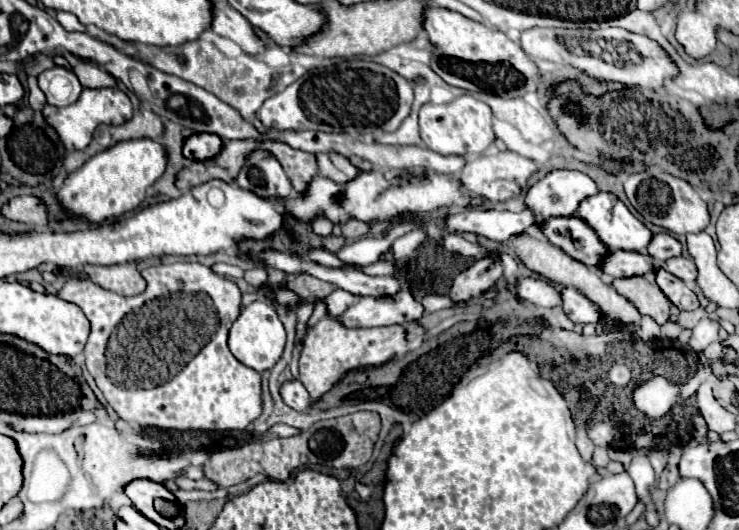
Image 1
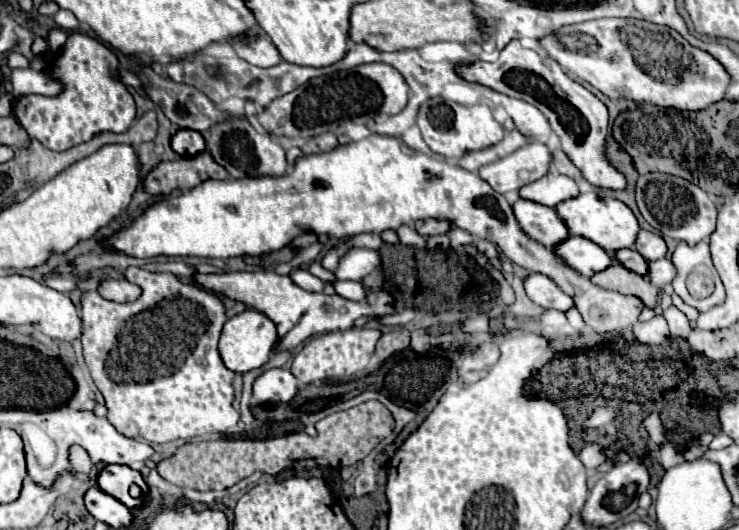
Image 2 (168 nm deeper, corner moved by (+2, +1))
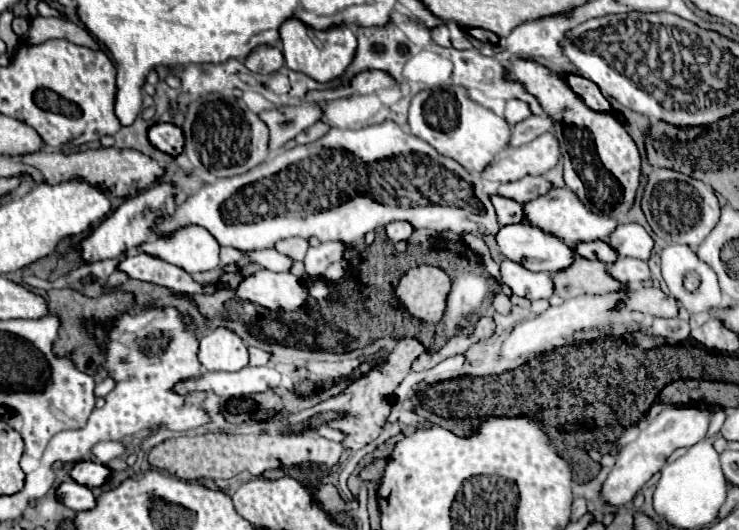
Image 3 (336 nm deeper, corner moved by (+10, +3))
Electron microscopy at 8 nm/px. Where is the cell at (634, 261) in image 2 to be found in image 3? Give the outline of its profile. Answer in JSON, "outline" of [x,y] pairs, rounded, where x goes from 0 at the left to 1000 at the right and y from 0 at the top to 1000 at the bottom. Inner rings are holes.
{"outline":[[[800,455],[800,458],[783,458],[781,462],[781,477],[786,485],[794,485],[794,489],[811,489],[816,496],[829,496],[835,492],[835,474],[819,458],[819,455]]]}

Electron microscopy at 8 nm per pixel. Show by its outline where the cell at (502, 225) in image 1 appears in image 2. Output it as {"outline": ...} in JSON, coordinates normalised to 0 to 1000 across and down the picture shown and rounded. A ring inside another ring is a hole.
{"outline":[[[570,413],[570,417],[562,421],[562,436],[567,443],[575,443],[575,447],[581,447],[581,443],[602,443],[608,432],[610,432],[608,421],[597,421],[591,413]]]}

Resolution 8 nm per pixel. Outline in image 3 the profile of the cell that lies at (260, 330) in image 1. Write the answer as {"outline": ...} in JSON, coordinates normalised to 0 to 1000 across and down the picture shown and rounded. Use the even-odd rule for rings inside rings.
{"outline":[[[294,617],[272,640],[269,681],[280,700],[323,700],[337,685],[337,662],[321,628]]]}

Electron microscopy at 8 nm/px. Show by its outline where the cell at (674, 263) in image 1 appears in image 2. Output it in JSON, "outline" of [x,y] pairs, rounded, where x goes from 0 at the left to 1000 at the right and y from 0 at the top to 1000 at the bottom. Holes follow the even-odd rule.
{"outline":[[[900,485],[900,489],[881,492],[881,496],[878,496],[878,508],[876,508],[873,526],[881,530],[884,538],[894,542],[894,538],[908,534],[908,530],[911,530],[911,519],[913,519],[913,511],[911,511],[911,496]]]}

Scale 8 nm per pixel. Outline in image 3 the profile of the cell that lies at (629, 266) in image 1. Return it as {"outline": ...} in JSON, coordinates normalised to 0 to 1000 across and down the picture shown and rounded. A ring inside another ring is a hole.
{"outline":[[[716,421],[686,425],[673,440],[670,451],[673,451],[681,481],[686,481],[686,489],[700,492],[719,511],[751,515],[751,511],[759,511],[759,508],[767,508],[770,500],[775,500],[775,492],[781,485],[778,470],[765,462],[765,455],[759,455],[759,447],[748,447],[748,440],[737,440],[735,432],[727,432],[724,425],[716,425]]]}

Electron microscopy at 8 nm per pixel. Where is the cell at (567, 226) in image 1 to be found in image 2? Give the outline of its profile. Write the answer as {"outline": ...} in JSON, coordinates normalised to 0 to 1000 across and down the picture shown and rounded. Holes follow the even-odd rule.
{"outline":[[[700,375],[691,391],[708,440],[737,466],[748,466],[754,451],[765,451],[765,443],[770,443],[765,421],[759,421],[756,406],[746,391],[713,375]]]}

